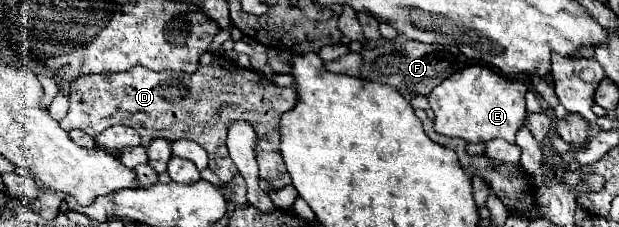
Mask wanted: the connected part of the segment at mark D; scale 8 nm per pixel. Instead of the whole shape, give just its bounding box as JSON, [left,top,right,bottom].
[60,62,298,190]

